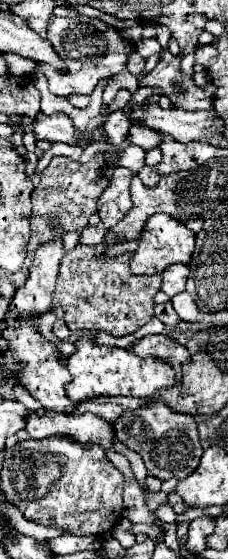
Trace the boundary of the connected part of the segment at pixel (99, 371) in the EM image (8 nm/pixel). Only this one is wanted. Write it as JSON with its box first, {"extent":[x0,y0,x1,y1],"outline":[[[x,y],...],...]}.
{"extent":[65,334,175,404],"outline":[[[95,334],[93,336],[81,336],[73,342],[75,352],[67,356],[67,370],[71,372],[73,380],[67,384],[65,392],[73,404],[79,404],[93,396],[137,396],[137,398],[149,398],[161,388],[175,384],[175,370],[165,360],[155,358],[139,358],[129,348],[117,348],[117,346],[97,346]]]}

